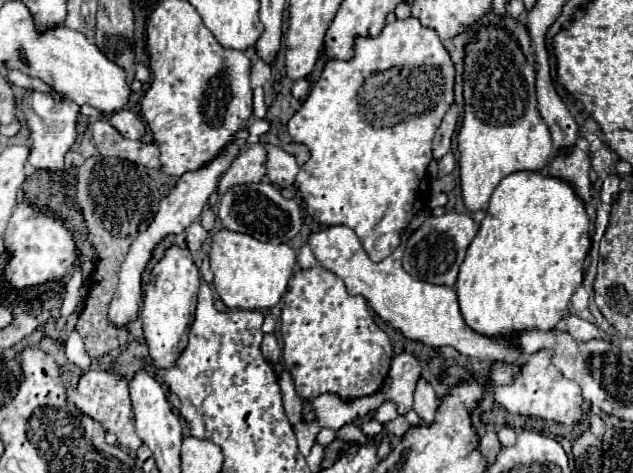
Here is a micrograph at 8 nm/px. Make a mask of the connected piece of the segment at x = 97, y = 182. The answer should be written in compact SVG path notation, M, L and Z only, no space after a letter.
M89 156L79 168L75 176L75 202L83 214L87 224L87 240L95 248L97 256L93 274L93 284L85 298L85 308L77 320L75 330L81 334L85 342L85 350L91 358L101 358L111 350L121 348L129 340L129 330L117 328L109 322L107 310L111 298L115 294L121 262L125 260L129 246L139 234L141 222L151 222L157 210L157 186L149 172L137 168L133 162L125 162L121 158L105 158L105 156Z

